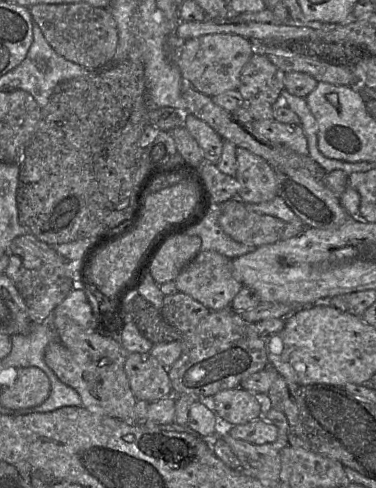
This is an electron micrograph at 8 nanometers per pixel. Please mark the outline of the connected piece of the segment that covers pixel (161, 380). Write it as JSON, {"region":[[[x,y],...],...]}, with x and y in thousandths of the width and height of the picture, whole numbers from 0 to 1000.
{"region":[[[343,723],[330,758],[364,820],[404,826],[465,811],[447,756],[402,723]]]}

